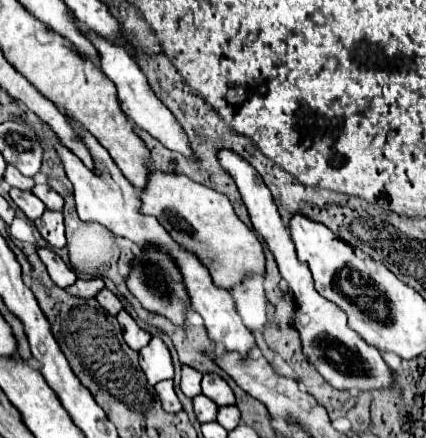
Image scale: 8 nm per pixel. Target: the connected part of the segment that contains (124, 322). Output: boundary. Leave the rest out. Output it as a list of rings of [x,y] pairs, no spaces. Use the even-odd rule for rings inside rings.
[[[123,309],[119,315],[117,315],[117,321],[119,325],[123,327],[123,337],[127,341],[127,345],[133,349],[133,351],[139,351],[141,347],[145,347],[149,341],[151,341],[151,333],[147,333],[145,329],[141,329],[135,319]]]

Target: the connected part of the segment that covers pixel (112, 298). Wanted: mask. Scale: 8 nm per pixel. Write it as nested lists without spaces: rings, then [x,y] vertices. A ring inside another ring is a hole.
[[[107,287],[101,289],[101,293],[97,293],[95,299],[101,303],[101,307],[103,307],[109,315],[117,315],[117,313],[121,311],[121,301],[119,301],[117,295],[113,295]]]

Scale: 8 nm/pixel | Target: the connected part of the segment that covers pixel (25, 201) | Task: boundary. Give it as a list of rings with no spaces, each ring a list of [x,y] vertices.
[[[11,189],[9,195],[11,195],[11,199],[15,201],[15,205],[17,205],[31,221],[35,221],[37,217],[43,215],[45,205],[43,205],[41,199],[37,199],[31,191],[25,193],[25,191],[21,191],[21,189]]]

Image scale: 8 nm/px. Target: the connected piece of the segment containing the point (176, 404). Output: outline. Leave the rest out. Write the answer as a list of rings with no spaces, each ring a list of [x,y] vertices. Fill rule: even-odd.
[[[167,379],[167,381],[157,383],[157,385],[155,385],[155,391],[157,391],[157,395],[159,395],[159,399],[161,399],[165,411],[177,413],[177,411],[183,409],[183,405],[181,405],[181,401],[179,401],[175,389],[173,389],[173,379]]]

